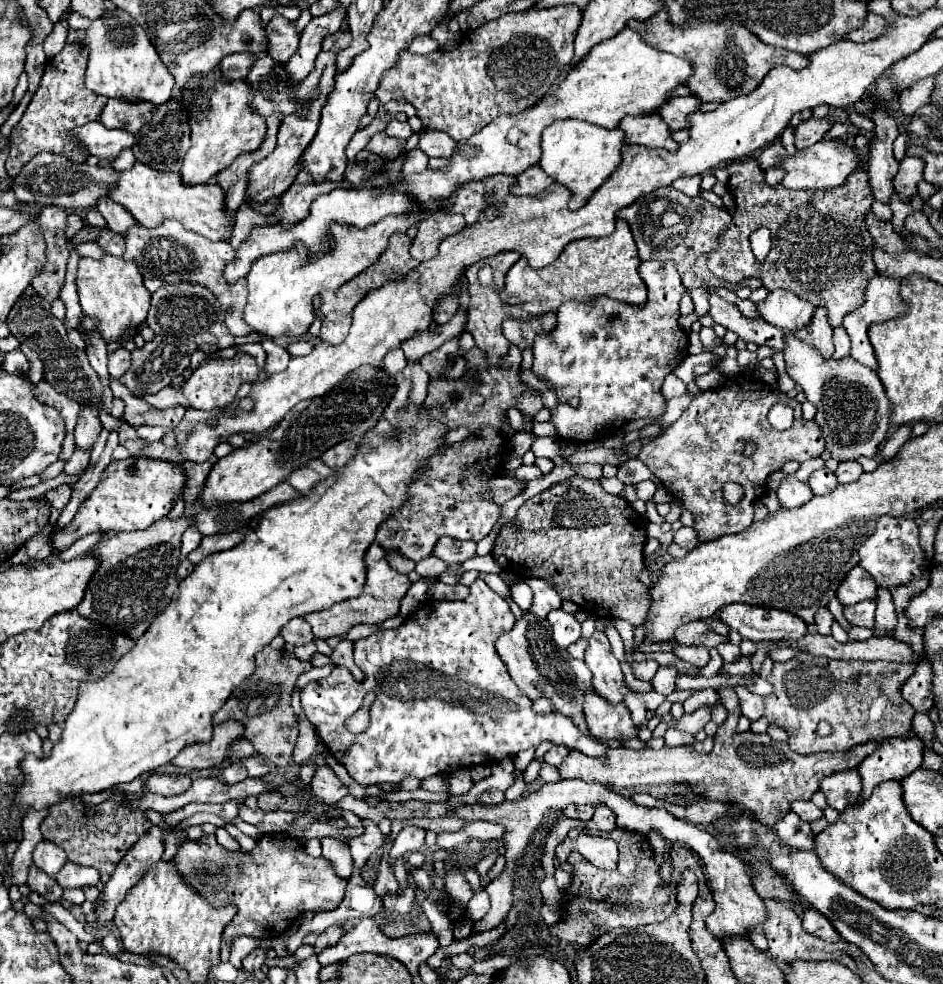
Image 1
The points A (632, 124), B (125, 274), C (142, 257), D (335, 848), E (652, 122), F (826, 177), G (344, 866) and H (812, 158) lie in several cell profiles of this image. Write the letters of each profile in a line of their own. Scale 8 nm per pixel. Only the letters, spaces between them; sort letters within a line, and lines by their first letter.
A E
B
C
D G
F H

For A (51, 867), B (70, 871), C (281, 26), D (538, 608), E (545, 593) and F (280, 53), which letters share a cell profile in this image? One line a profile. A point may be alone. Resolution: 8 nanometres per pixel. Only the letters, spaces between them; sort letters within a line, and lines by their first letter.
A
B
C F
D E

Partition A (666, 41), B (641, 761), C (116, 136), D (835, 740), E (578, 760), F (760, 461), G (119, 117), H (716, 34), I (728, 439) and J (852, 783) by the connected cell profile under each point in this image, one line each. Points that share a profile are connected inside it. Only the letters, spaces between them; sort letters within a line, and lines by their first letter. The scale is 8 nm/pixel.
A H
B E
C
D
F I
G
J

